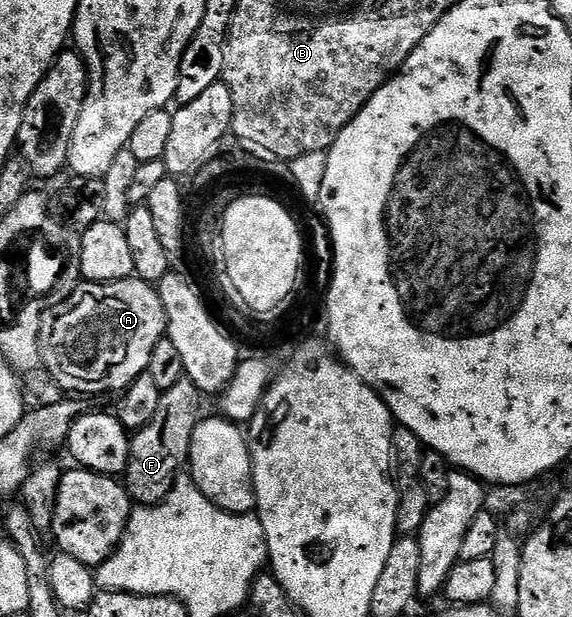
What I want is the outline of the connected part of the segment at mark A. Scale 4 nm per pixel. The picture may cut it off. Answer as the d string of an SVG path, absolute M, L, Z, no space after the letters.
M132 278L108 284L80 282L69 299L49 308L40 323L39 354L46 374L60 389L79 398L103 396L106 392L122 394L142 372L147 371L149 358L157 342L167 336L167 315L156 285Z

